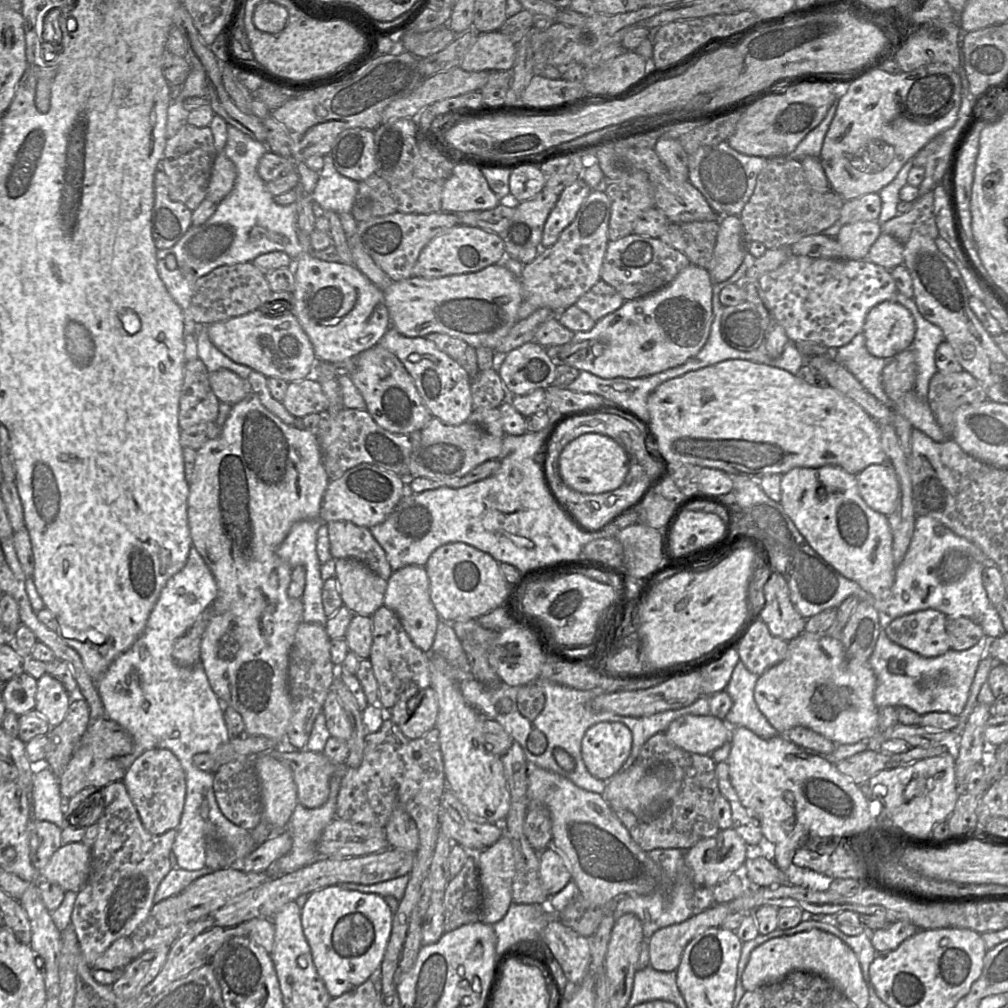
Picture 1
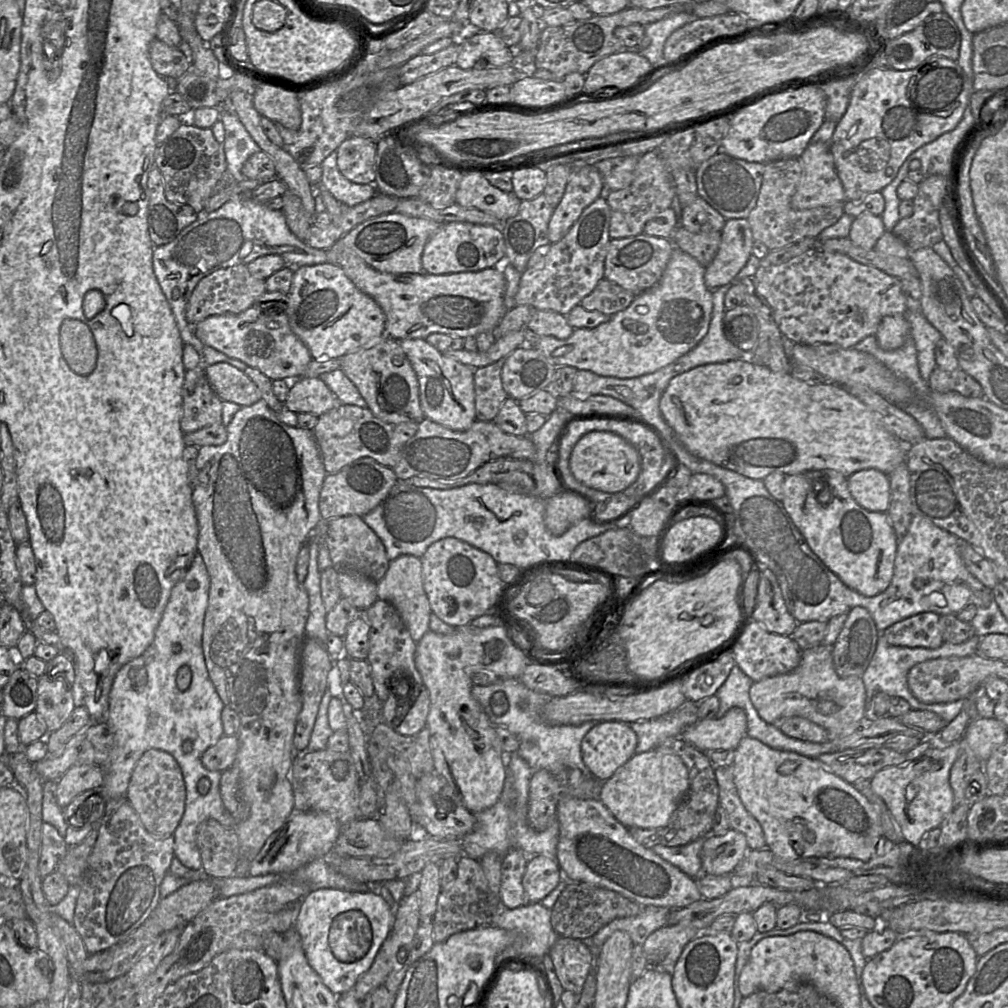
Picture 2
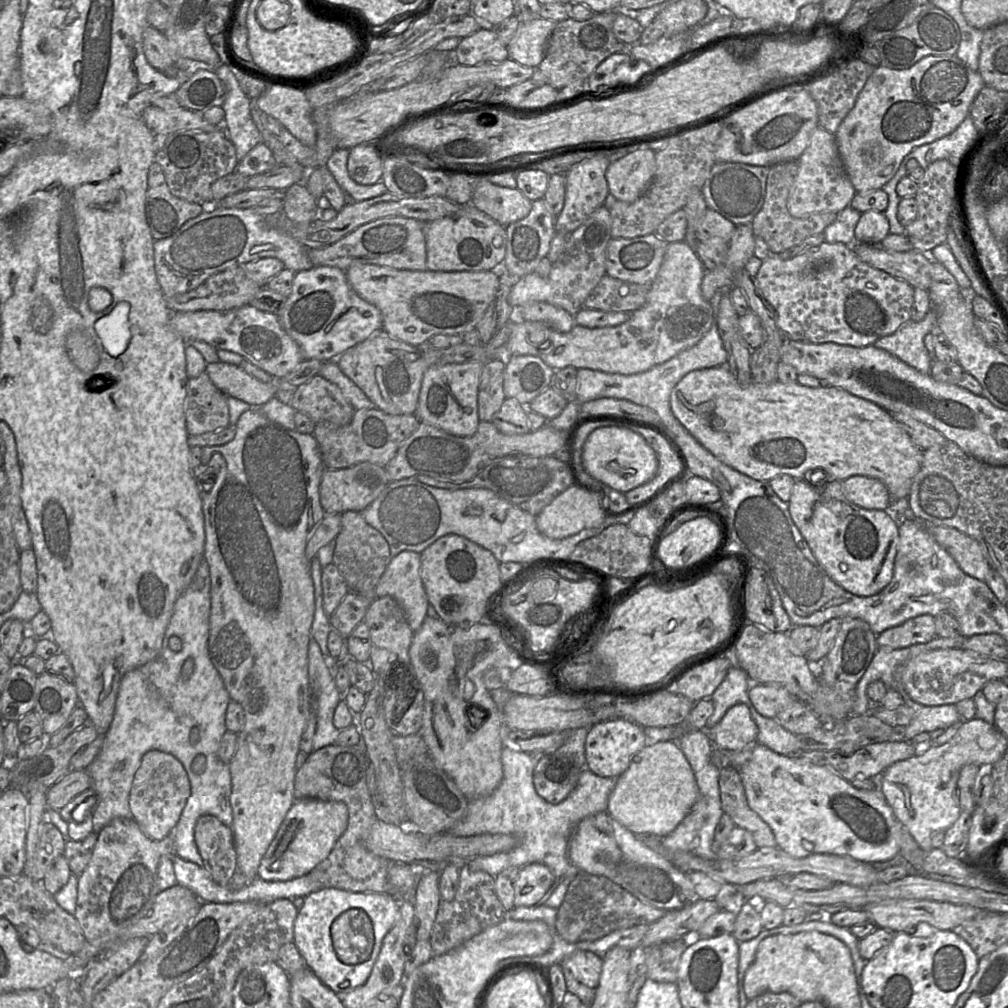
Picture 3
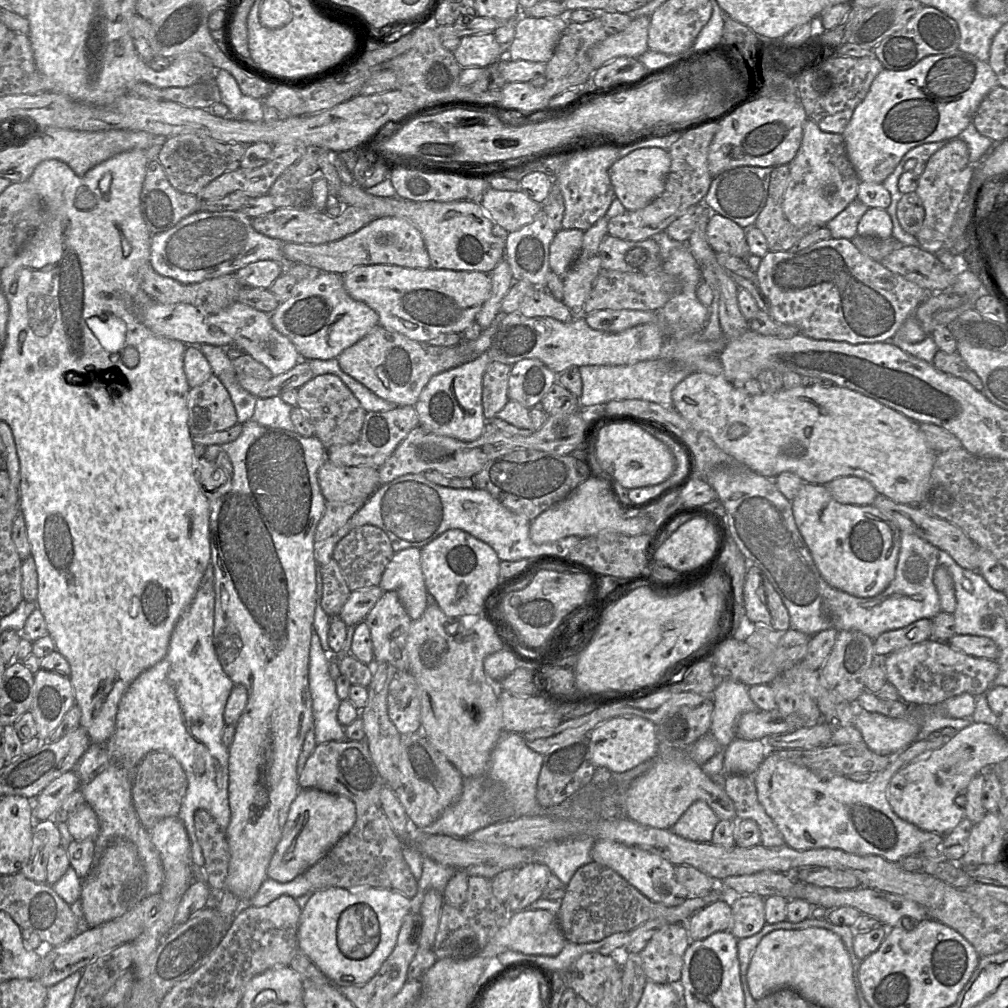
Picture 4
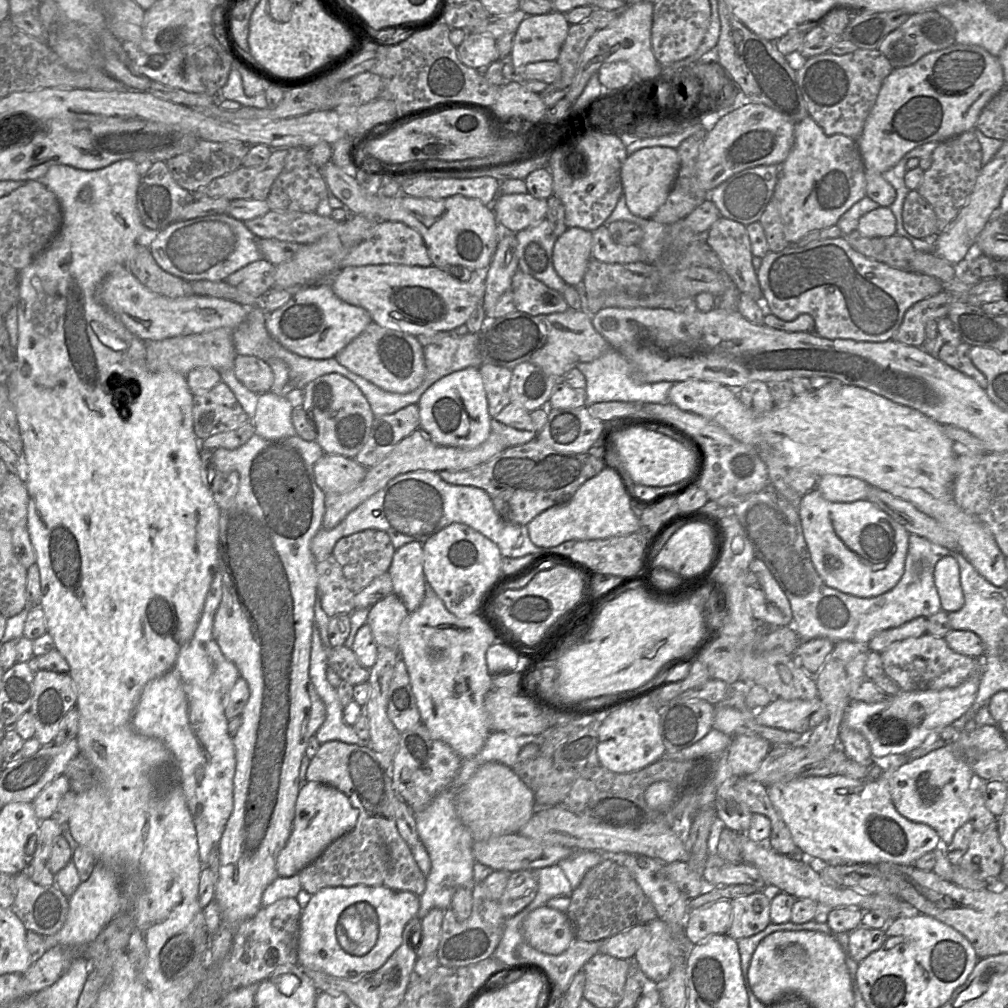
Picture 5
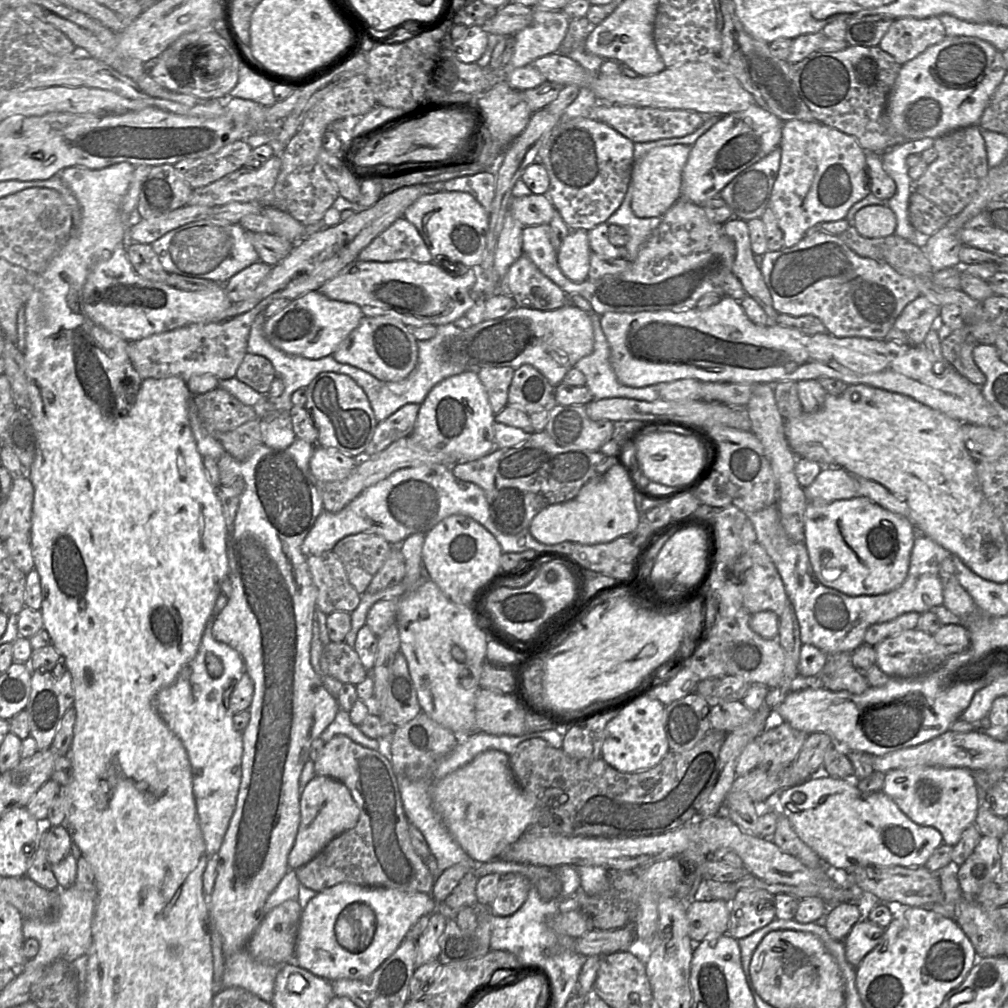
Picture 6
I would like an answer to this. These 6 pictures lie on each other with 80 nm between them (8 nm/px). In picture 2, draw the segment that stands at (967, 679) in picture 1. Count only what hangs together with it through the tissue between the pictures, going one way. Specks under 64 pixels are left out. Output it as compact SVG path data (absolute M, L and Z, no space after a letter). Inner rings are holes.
M880 633L876 651L866 669L862 675L862 680L866 690L867 706L868 702L871 702L872 697L878 692L884 692L890 697L901 697L906 700L911 709L931 711L940 716L947 724L950 723L962 710L965 700L960 699L950 703L937 703L937 704L925 704L918 701L911 693L907 676L909 670L916 664L924 662L926 660L936 659L936 658L947 658L951 656L956 657L966 657L978 653L978 645L980 642L979 636L973 636L971 639L967 640L961 644L951 644L944 642L939 648L929 649L924 647L900 647L890 645L882 633Z

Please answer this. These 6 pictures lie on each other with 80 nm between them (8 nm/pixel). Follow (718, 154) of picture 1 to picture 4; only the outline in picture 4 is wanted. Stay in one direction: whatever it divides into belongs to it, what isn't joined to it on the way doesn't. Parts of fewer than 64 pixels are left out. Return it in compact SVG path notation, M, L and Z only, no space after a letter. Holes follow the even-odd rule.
M740 166L713 177L703 203L713 213L731 219L742 228L750 228L768 196L768 186L773 167Z

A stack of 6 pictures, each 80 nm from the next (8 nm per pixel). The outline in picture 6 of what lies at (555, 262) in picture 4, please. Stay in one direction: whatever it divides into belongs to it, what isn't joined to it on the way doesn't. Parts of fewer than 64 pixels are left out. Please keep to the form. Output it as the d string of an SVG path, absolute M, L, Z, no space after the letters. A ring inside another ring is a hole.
M572 230L557 251L557 262L568 279L583 282L588 278L590 255L588 231Z

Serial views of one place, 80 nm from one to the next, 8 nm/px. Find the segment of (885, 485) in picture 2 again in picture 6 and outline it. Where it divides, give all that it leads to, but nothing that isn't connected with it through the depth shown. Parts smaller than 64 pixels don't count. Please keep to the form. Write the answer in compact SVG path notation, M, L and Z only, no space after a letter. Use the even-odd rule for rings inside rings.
M824 467L804 490L808 502L814 503L831 503L859 496L856 476L841 467Z

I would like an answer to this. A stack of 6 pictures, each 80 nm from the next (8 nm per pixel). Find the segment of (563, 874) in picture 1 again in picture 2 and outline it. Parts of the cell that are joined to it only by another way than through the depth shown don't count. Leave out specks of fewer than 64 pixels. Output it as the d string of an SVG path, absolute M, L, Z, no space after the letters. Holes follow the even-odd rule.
M531 857L522 880L529 903L542 902L562 879L563 872L557 858Z

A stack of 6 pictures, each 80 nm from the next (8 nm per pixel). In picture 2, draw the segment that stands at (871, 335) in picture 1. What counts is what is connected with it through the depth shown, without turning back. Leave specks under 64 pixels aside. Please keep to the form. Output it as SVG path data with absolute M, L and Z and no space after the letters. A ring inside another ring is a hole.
M907 312L883 317L874 336L882 350L892 351L902 347L911 337Z

